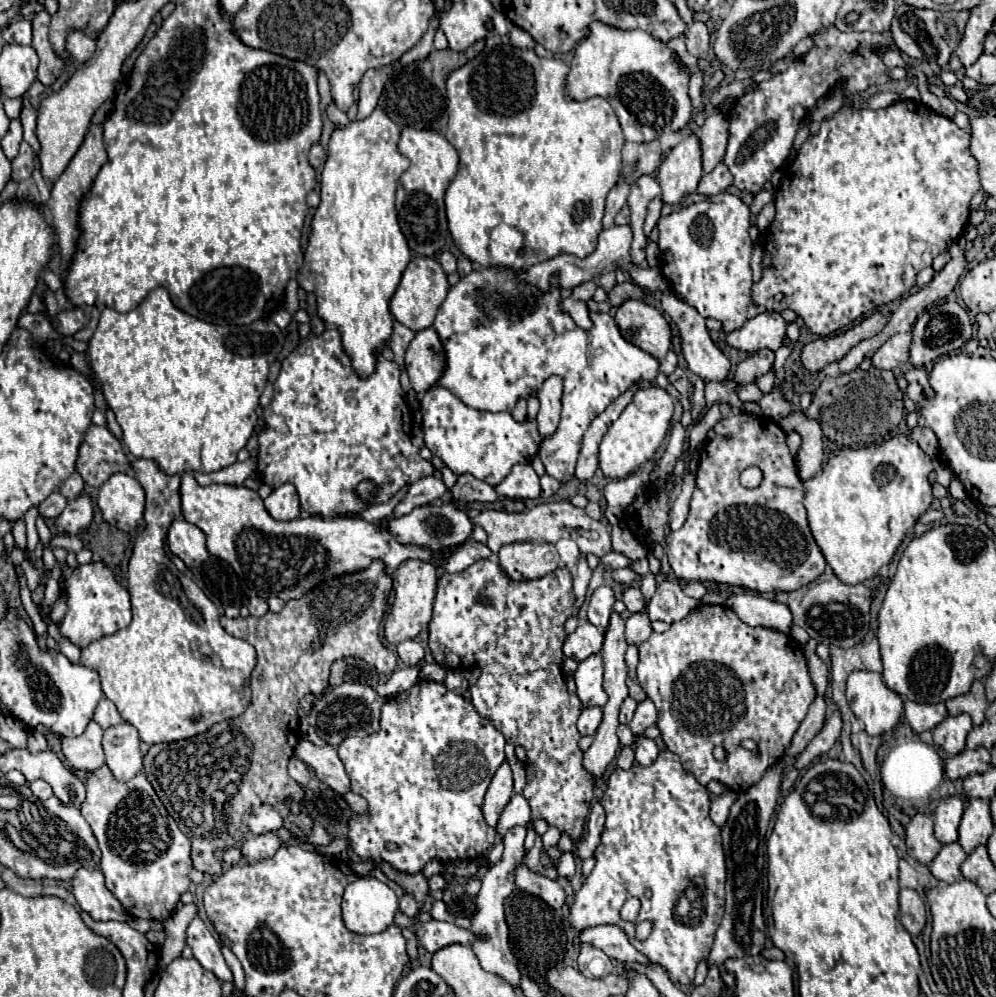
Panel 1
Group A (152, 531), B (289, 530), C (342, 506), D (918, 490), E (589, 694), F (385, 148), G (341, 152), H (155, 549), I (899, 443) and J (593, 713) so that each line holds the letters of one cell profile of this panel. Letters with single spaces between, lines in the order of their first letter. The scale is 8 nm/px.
A H
B
C
D I
E
F G
J

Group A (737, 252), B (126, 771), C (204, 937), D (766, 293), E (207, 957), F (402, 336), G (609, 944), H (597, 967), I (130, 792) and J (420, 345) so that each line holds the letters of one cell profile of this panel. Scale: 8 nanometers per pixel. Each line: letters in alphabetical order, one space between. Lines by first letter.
A
B
C E
D
F
G
H
I
J

